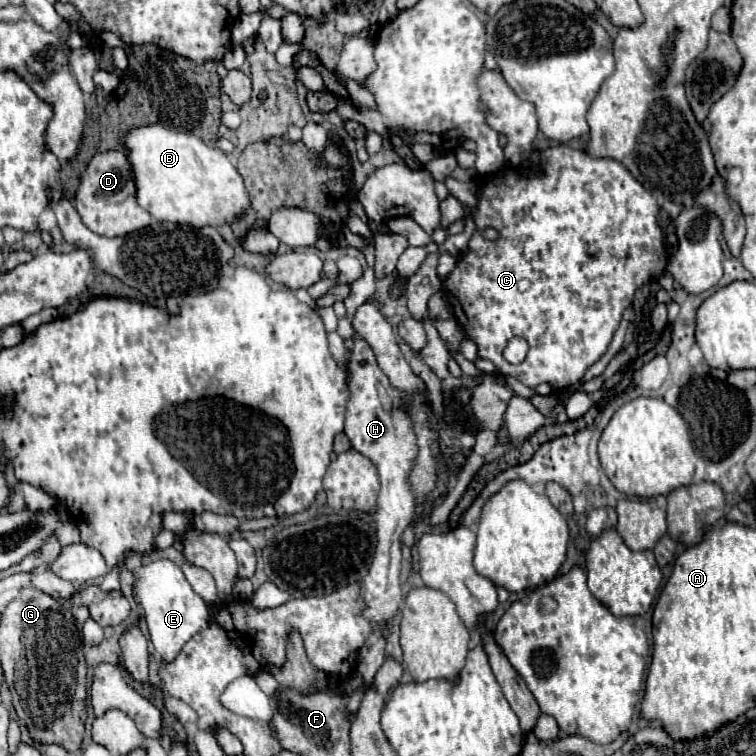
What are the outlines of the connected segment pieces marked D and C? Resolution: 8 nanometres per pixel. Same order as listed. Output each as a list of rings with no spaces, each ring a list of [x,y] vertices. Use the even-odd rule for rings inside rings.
[[[121,150],[95,154],[91,158],[75,194],[75,210],[79,212],[83,224],[99,236],[125,236],[151,224],[151,214],[143,210],[135,200],[133,176]]]
[[[555,146],[549,148],[541,154],[541,162],[543,162],[543,176],[529,176],[523,178],[519,176],[515,170],[505,170],[499,178],[495,178],[493,182],[489,182],[481,196],[479,196],[479,206],[473,212],[477,230],[473,232],[471,240],[469,240],[469,250],[459,258],[457,266],[453,268],[453,272],[447,276],[445,280],[445,290],[447,290],[447,300],[455,312],[457,322],[463,326],[465,334],[471,336],[477,346],[479,346],[479,356],[491,360],[503,374],[511,374],[513,378],[517,378],[519,382],[523,382],[525,386],[533,388],[539,384],[549,384],[555,392],[563,392],[573,384],[579,384],[581,378],[585,376],[587,368],[591,364],[595,364],[607,350],[613,332],[619,328],[623,310],[629,308],[633,304],[633,294],[639,286],[643,286],[645,282],[649,282],[655,276],[661,276],[667,264],[667,250],[665,250],[665,240],[663,240],[663,232],[657,224],[657,214],[659,214],[659,204],[657,200],[631,176],[631,172],[617,160],[611,158],[591,158],[589,154],[585,154],[583,150],[575,150],[575,148],[567,148],[567,146]],[[485,228],[495,228],[499,232],[497,240],[487,240],[483,236]],[[513,336],[521,336],[527,340],[529,344],[529,352],[525,362],[513,366],[503,358],[503,348],[507,344],[509,338]]]

